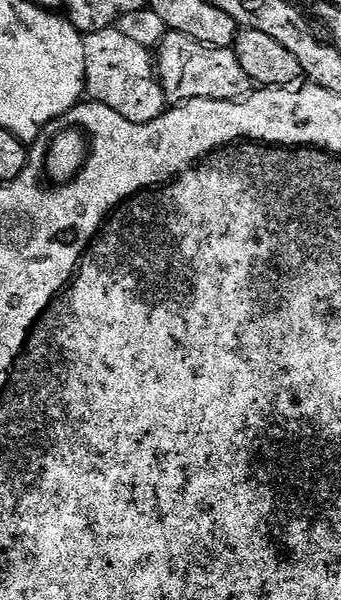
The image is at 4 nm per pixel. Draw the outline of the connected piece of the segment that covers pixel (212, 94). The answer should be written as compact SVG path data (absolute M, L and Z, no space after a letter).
M168 31L157 49L157 77L166 99L185 100L241 100L251 95L253 81L237 62L234 47L214 48L197 42L180 32Z

